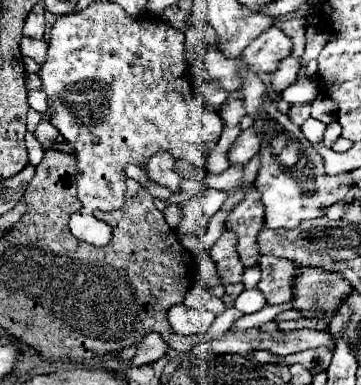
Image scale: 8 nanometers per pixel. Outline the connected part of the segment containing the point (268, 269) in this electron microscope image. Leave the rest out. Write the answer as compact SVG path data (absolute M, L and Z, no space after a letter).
M260 258L262 278L258 288L268 304L292 302L294 282L298 276L298 264L288 258Z

